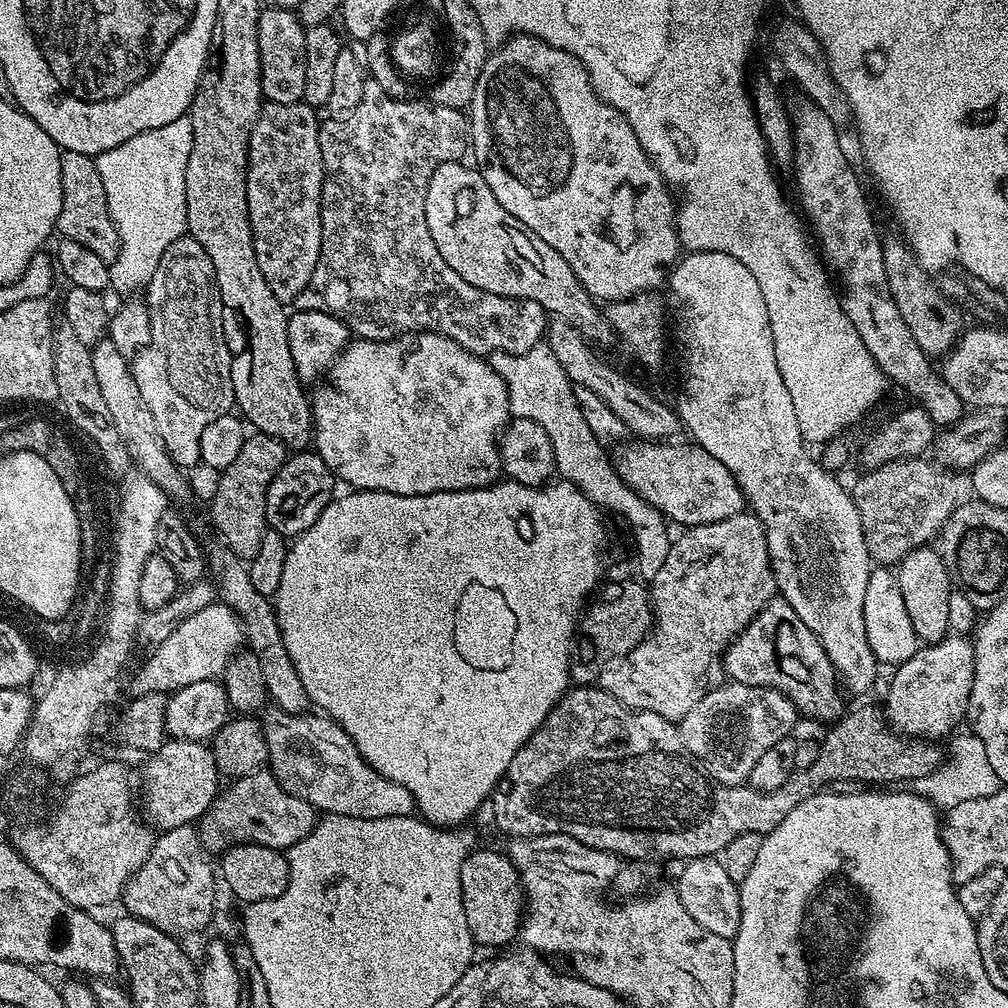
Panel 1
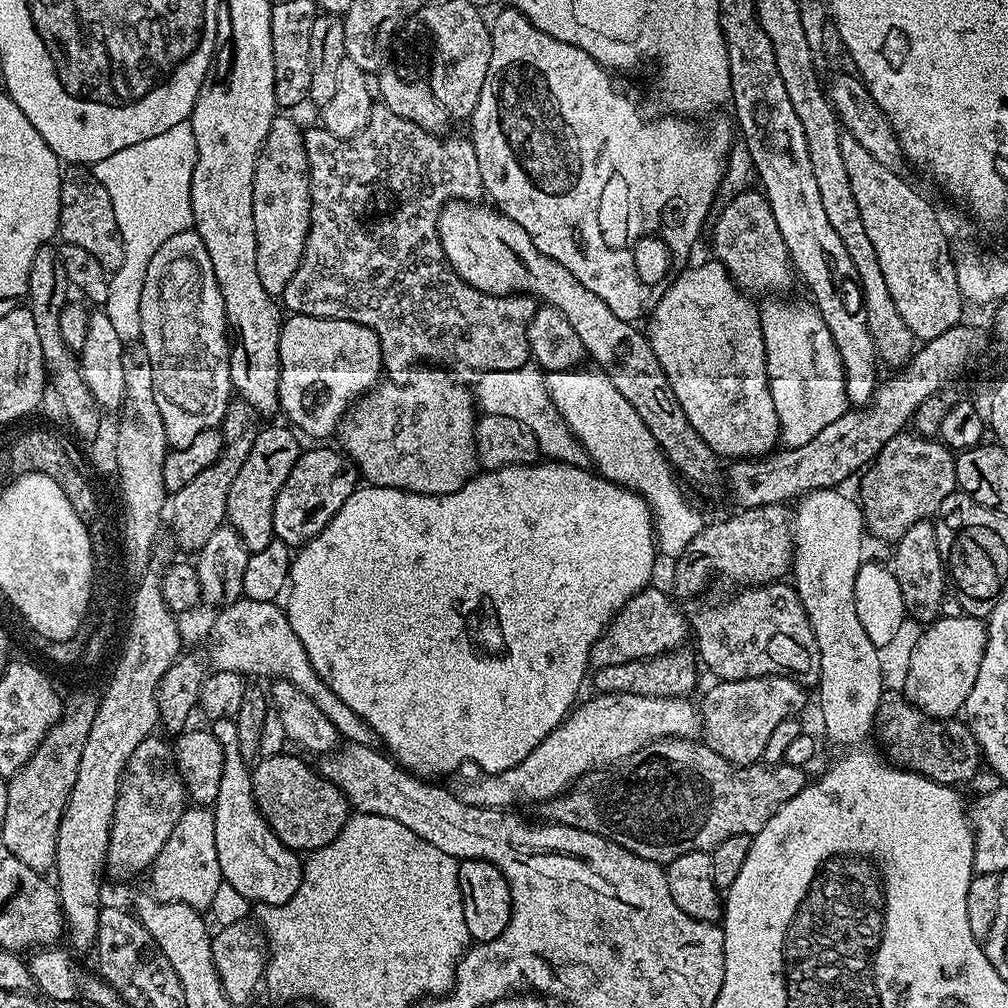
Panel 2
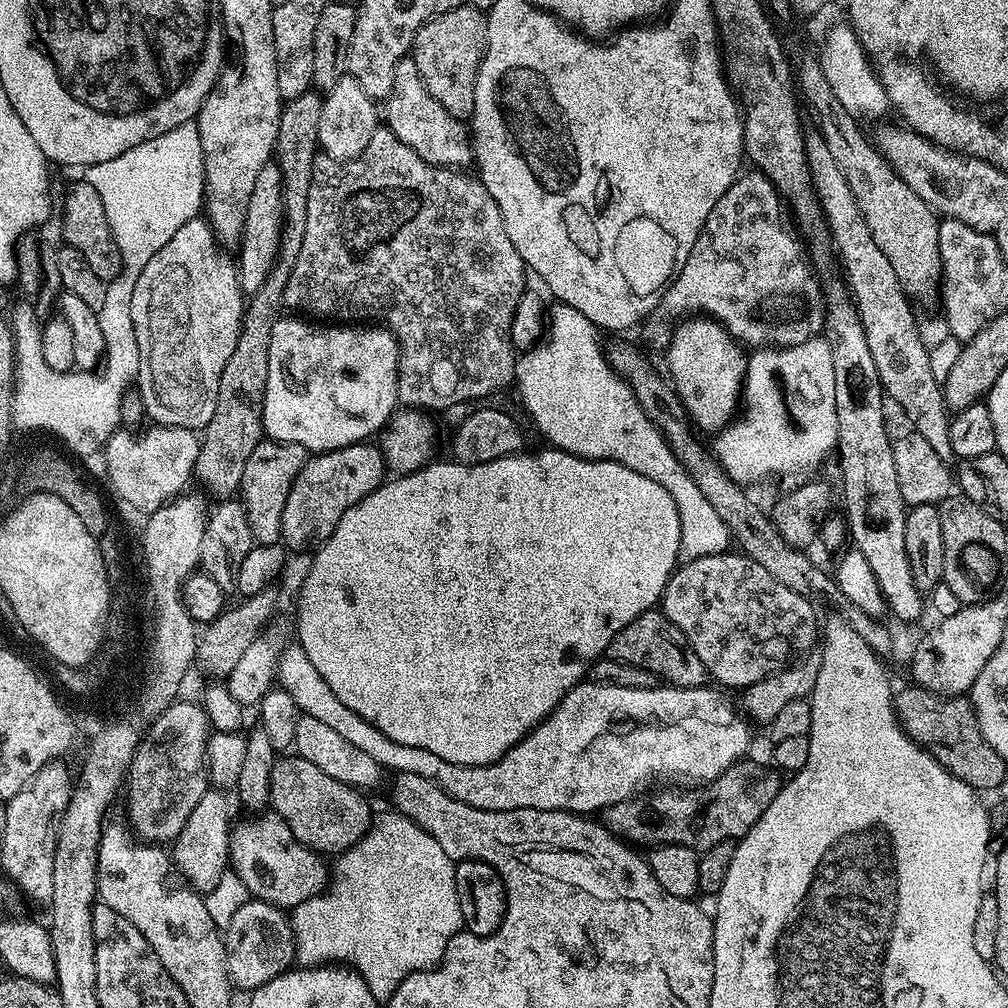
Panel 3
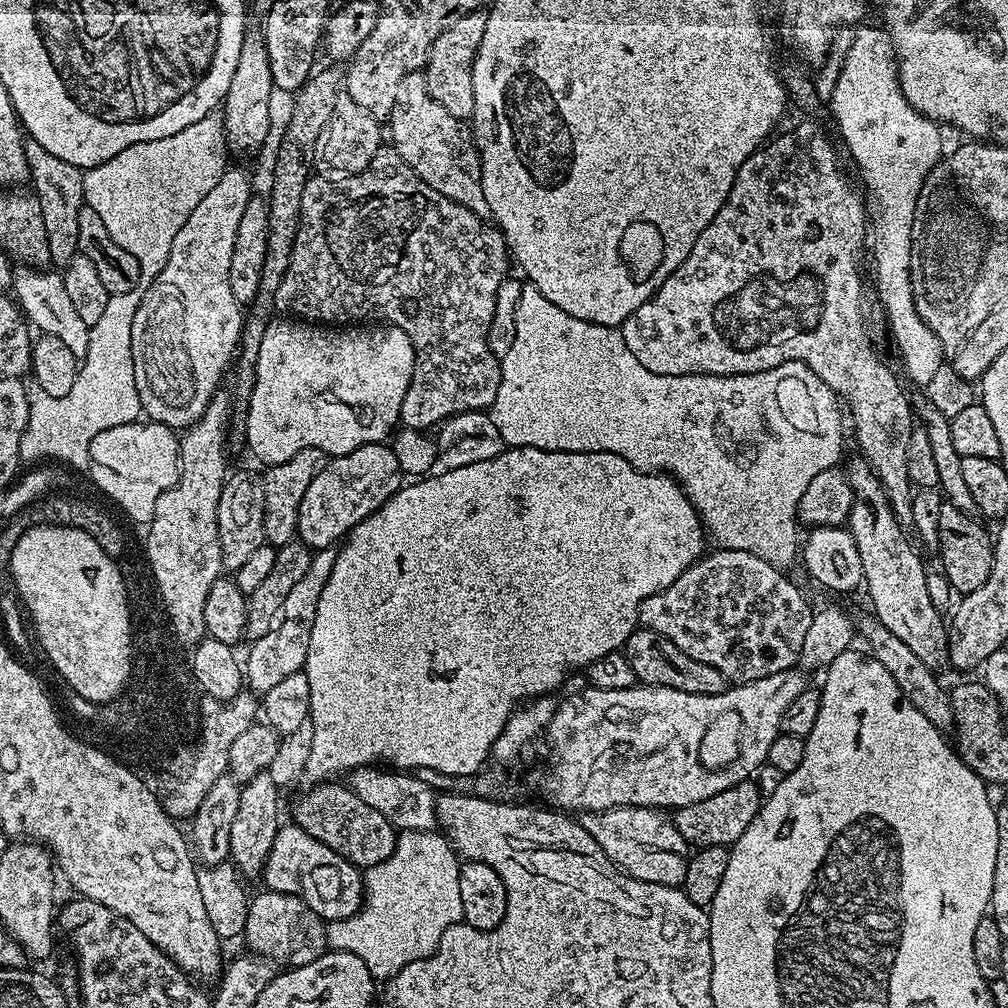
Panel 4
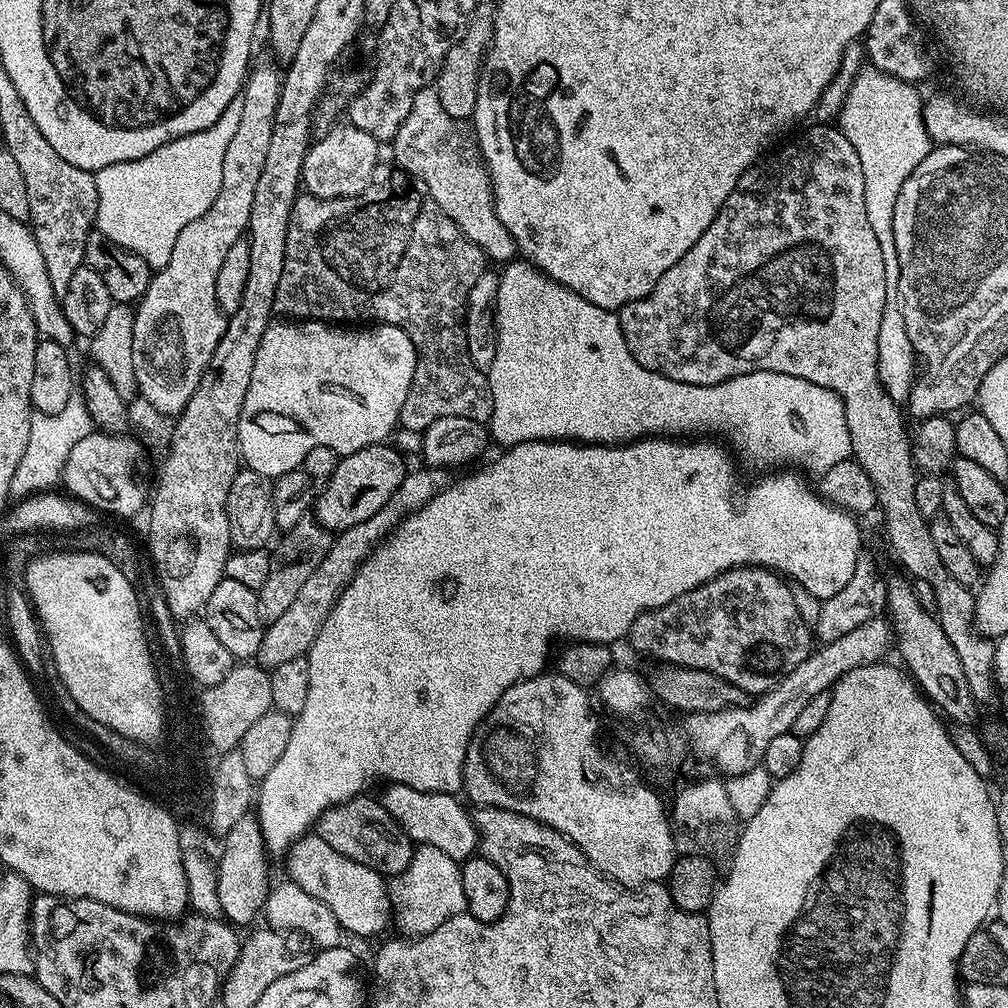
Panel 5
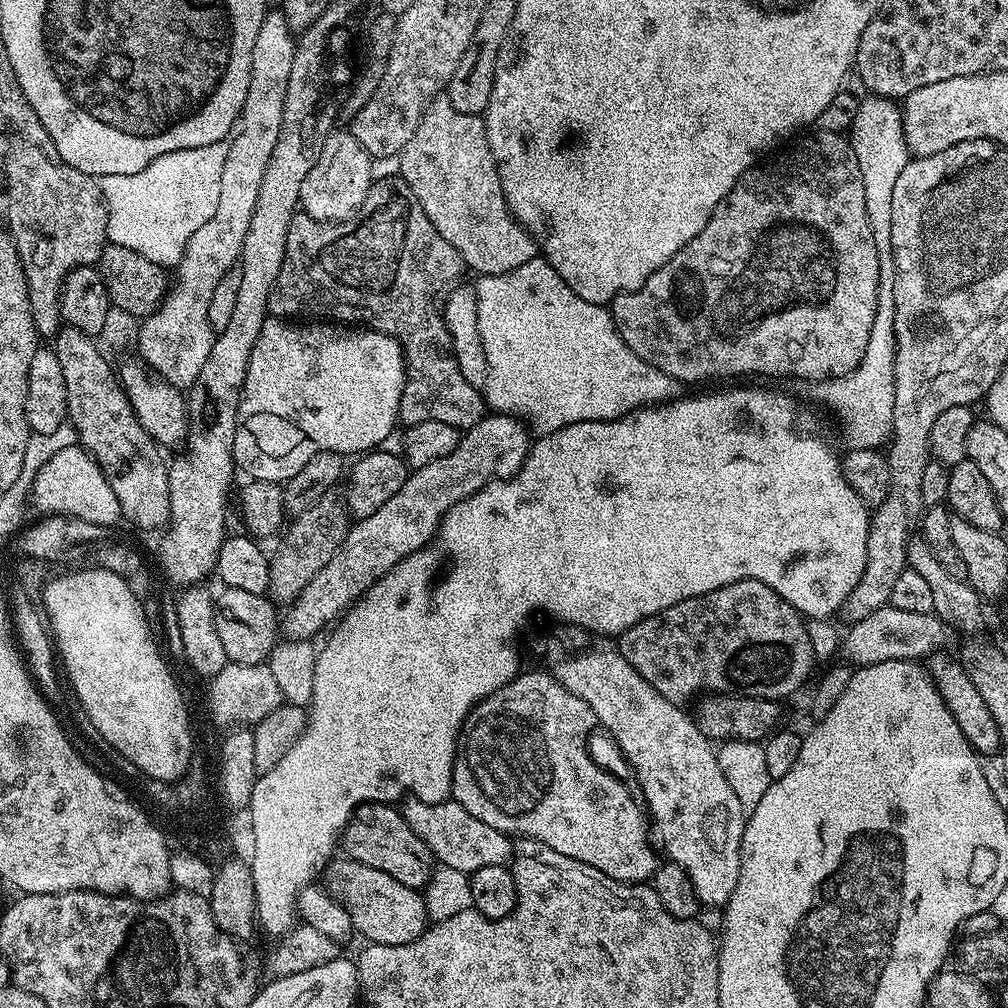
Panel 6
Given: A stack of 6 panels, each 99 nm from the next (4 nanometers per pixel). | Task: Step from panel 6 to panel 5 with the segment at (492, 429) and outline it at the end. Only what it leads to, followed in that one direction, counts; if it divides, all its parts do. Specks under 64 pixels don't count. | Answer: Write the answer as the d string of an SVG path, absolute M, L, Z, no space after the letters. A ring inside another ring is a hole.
M420 466L417 472L409 471L404 481L398 486L398 490L394 490L392 497L386 502L386 506L378 510L378 514L366 518L366 522L358 522L358 526L350 526L333 539L326 558L322 558L314 574L306 578L302 590L298 590L298 594L294 597L294 603L286 609L286 614L282 614L265 627L258 657L259 663L265 669L277 668L282 666L282 662L290 662L290 658L307 654L318 630L322 630L322 622L326 622L330 610L336 604L338 597L344 593L344 587L352 581L356 569L370 555L372 549L391 533L393 528L398 527L405 518L420 509L428 500L433 500L442 489L448 487L450 483L448 476L449 473L443 468Z

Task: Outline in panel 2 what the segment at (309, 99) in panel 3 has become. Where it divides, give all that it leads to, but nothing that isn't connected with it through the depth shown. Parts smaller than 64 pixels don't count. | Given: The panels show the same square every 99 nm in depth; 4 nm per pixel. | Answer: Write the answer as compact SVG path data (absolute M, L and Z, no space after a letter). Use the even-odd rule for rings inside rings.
M239 398L233 399L224 415L222 425L224 449L222 454L213 464L206 466L206 470L202 470L202 474L198 474L193 480L188 480L186 486L182 486L177 492L171 493L166 508L170 513L170 520L172 516L172 534L176 538L178 547L185 548L186 551L192 552L192 554L198 554L202 550L202 546L206 546L210 534L214 534L214 530L218 530L225 523L228 515L226 502L230 494L230 486L234 483L234 477L238 474L238 470L242 470L242 462L246 462L246 454L250 454L250 446L254 446L254 438L258 431L256 420L258 421L258 413L247 402Z

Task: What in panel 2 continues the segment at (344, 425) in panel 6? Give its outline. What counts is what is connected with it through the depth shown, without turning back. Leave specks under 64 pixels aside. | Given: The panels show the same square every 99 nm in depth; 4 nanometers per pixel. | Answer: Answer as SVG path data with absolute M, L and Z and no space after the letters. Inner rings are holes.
M289 315L280 325L278 354L280 412L288 415L287 423L305 437L328 436L332 431L333 435L350 405L382 380L384 359L378 334L358 322Z

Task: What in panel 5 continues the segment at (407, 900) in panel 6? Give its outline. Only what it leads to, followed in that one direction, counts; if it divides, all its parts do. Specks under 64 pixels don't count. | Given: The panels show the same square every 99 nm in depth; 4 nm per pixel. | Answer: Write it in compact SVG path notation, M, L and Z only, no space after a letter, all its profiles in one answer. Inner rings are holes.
M309 834L297 840L287 853L287 860L287 879L293 884L302 886L302 890L306 890L306 894L314 894L314 898L318 898L318 902L330 906L330 914L334 914L334 918L338 918L341 929L347 935L349 932L352 936L376 936L379 932L386 931L388 924L390 928L394 920L394 909L392 898L388 895L389 881L370 866L362 866L362 862L354 862L350 858L338 854L338 850L334 850L334 846L322 842L319 834Z

